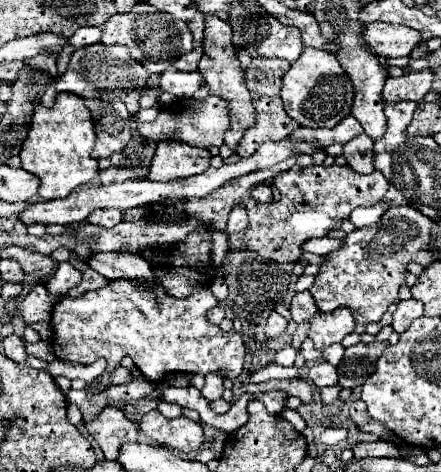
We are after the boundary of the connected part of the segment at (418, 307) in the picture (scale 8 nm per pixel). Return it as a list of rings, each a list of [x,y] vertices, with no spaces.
[[[415,298],[401,300],[393,312],[393,324],[391,326],[397,334],[403,334],[411,326],[411,322],[415,318],[419,318],[421,314],[423,314],[423,304],[419,300],[415,300]]]

